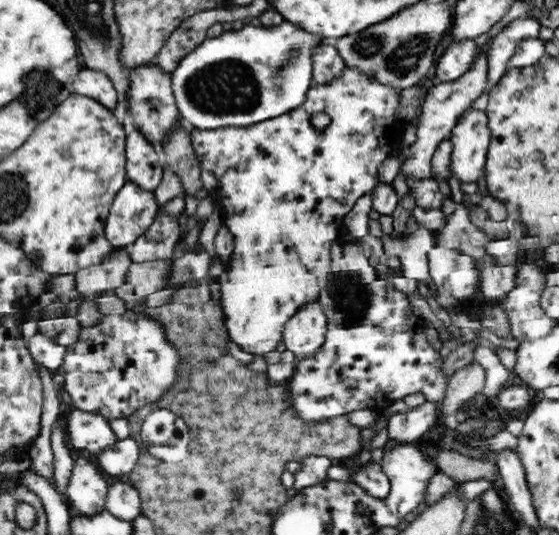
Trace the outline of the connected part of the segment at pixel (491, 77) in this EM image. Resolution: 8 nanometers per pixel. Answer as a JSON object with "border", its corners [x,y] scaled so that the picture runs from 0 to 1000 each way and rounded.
{"border":[[[930,32],[914,39],[882,75],[869,105],[873,112],[871,166],[880,166],[903,140],[907,118],[919,93],[941,73],[962,73],[966,37],[955,32]]]}

